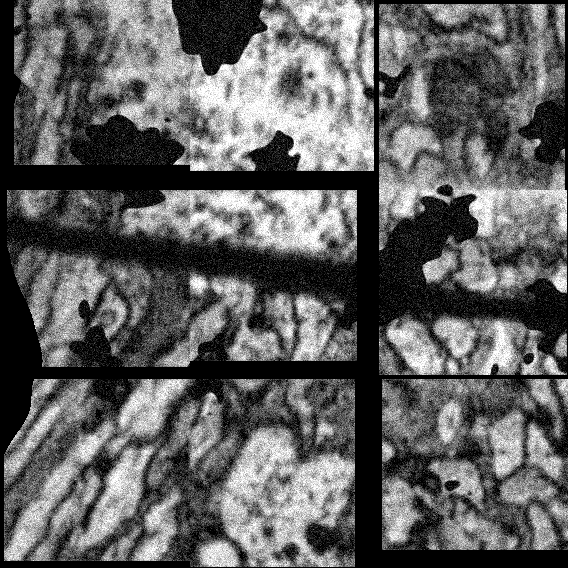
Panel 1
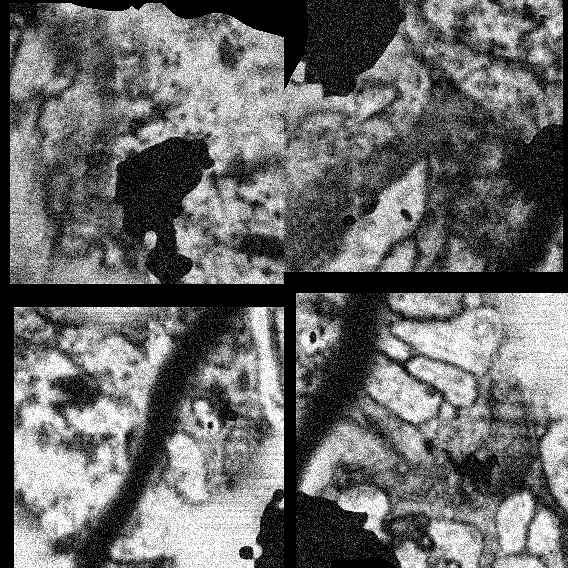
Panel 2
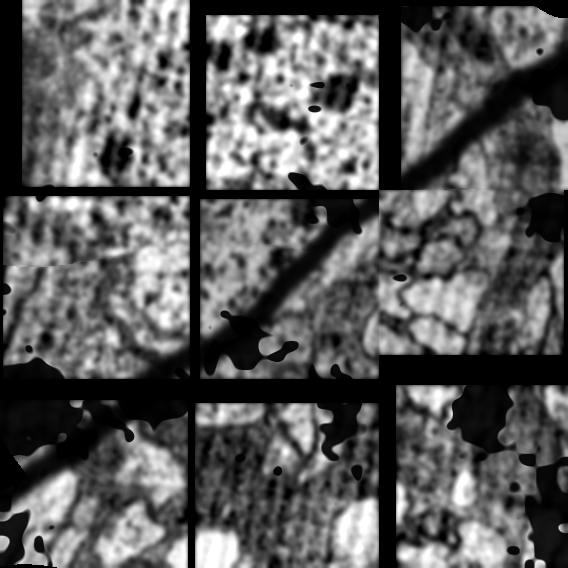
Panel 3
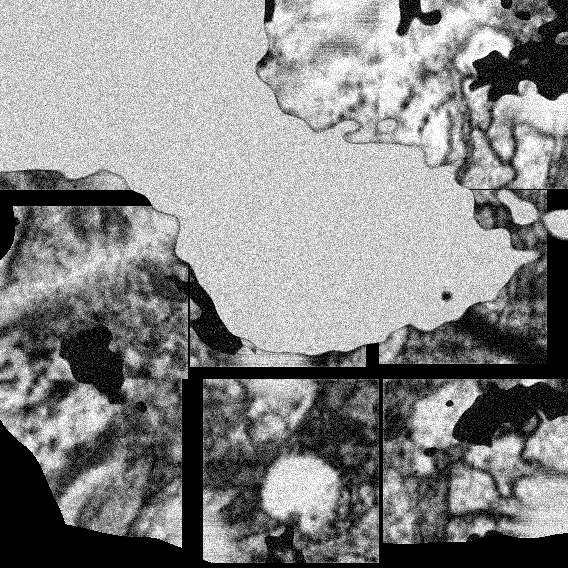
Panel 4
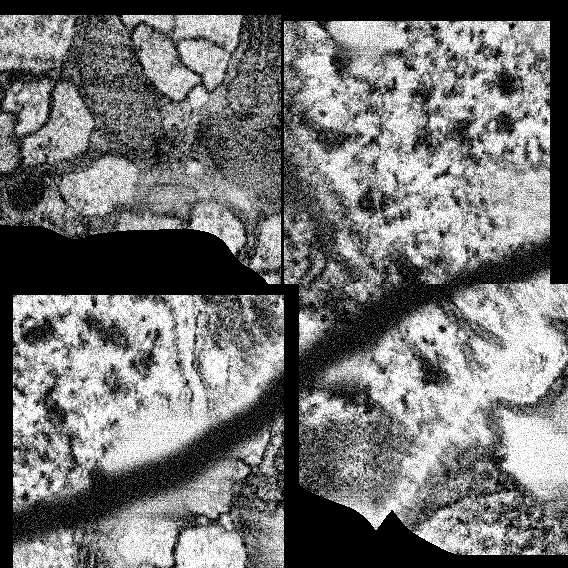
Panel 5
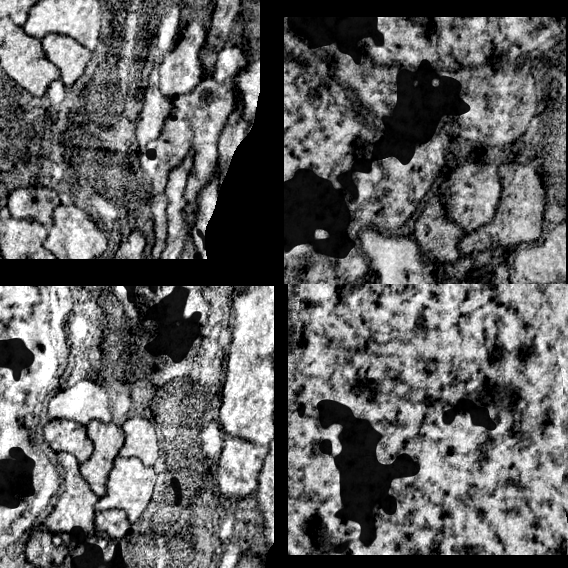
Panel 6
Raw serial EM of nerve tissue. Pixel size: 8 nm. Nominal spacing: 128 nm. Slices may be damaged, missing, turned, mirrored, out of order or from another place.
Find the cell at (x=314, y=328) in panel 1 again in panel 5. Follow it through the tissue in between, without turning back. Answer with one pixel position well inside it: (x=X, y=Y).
(x=66, y=137)

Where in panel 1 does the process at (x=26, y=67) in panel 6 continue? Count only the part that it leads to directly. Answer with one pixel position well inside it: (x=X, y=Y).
(x=413, y=341)

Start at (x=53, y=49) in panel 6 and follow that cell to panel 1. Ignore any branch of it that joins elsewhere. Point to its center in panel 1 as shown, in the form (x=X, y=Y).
(x=458, y=336)

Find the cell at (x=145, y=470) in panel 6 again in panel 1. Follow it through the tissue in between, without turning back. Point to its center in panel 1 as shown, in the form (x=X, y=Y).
(x=477, y=274)

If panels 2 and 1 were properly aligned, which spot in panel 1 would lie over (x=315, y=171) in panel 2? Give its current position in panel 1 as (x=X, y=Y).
(x=43, y=420)

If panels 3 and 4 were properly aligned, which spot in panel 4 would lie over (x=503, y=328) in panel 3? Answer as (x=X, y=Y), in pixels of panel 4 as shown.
(x=541, y=297)

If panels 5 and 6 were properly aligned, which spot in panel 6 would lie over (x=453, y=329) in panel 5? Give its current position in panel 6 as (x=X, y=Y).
(x=350, y=131)

